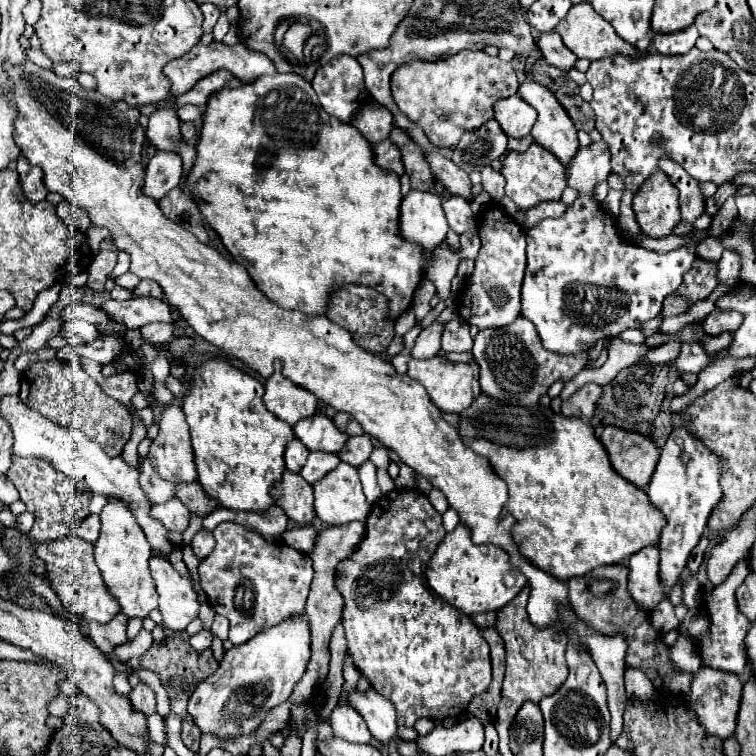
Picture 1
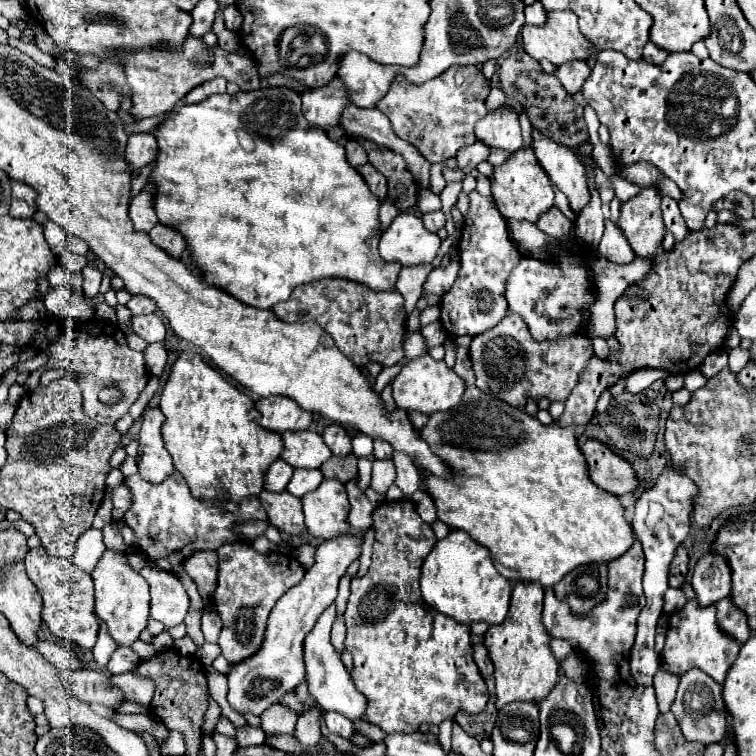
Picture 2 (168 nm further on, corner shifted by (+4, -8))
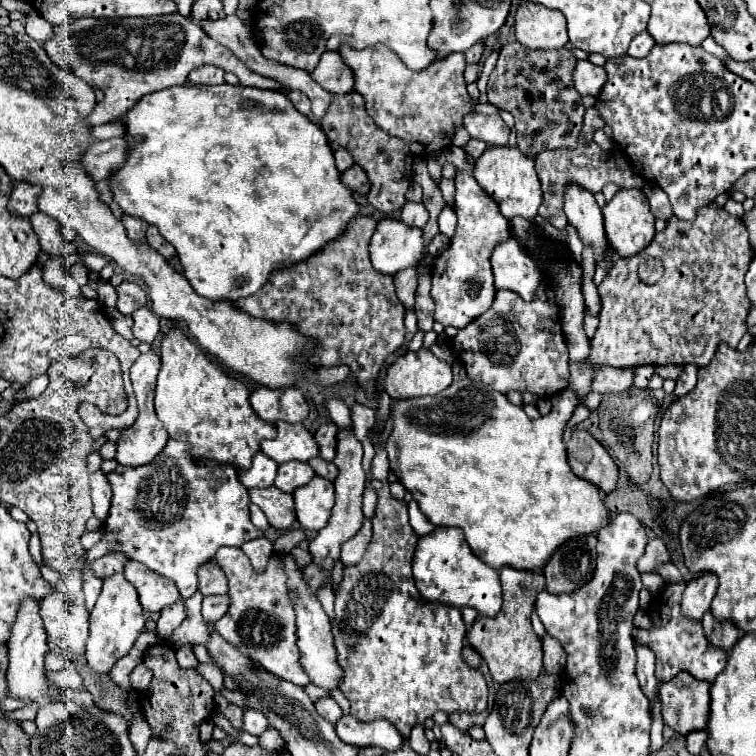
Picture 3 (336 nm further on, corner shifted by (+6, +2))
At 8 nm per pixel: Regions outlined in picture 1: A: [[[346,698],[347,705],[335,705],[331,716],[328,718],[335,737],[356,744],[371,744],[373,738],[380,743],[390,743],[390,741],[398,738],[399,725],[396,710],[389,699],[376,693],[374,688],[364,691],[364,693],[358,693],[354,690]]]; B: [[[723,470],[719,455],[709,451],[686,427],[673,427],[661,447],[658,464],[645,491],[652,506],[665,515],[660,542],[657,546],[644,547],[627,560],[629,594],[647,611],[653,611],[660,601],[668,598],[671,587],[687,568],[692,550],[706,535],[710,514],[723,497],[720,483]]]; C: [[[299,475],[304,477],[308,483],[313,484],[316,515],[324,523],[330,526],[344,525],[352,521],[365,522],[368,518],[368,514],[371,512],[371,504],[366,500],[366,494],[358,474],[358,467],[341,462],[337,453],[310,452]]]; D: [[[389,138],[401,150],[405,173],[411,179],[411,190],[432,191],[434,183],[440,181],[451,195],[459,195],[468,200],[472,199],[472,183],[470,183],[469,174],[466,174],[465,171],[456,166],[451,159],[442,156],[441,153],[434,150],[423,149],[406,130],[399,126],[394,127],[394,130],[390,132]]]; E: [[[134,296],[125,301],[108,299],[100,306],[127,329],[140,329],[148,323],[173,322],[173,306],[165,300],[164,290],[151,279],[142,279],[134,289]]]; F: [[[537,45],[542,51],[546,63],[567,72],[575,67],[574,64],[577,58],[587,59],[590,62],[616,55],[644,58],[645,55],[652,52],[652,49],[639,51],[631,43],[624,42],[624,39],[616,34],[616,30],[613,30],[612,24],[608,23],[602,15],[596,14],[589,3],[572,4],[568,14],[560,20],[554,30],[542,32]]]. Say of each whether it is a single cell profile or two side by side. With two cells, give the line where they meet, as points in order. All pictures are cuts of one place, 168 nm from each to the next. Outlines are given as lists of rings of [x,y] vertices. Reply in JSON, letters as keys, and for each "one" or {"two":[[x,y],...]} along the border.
{"A":{"two":[[347,704],[352,706],[363,718],[372,738]]},"B":{"two":[[657,546],[659,552],[659,576],[664,585],[663,594],[665,597]]},"C":{"two":[[341,462],[326,474],[312,483]]},"D":{"two":[[425,149],[424,153],[429,167],[437,180]]},"E":{"two":[[134,296],[146,295],[148,297],[164,298]]},"F":{"two":[[552,30],[555,30],[560,35],[563,43],[577,57]]}}

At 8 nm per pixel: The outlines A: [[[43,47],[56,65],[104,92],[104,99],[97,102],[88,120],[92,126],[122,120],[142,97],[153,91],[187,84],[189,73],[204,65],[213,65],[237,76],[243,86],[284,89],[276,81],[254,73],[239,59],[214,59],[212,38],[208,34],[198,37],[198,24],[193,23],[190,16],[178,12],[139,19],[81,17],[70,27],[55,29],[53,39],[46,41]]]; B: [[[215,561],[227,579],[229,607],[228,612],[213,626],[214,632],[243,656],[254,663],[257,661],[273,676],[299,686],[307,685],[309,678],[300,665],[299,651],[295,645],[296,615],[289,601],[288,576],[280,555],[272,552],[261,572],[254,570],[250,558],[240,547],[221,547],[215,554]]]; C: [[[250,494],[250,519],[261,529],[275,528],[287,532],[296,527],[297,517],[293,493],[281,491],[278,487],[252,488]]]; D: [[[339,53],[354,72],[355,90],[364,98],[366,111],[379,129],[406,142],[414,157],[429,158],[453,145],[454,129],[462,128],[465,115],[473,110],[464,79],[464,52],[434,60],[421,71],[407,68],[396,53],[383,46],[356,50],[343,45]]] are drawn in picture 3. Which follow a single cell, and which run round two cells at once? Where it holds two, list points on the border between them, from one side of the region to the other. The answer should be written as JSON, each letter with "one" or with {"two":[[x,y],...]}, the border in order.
{"A":"one","B":"one","C":{"two":[[251,504],[254,503],[263,512],[271,525]]},"D":"one"}

